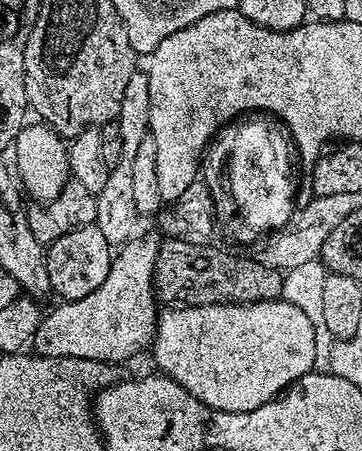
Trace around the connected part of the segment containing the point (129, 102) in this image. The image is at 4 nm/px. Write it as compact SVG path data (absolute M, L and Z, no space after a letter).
M138 71L127 79L127 87L123 87L121 106L115 118L115 124L119 127L119 152L117 163L112 166L107 175L107 183L103 191L99 191L97 198L97 219L95 224L99 231L103 231L103 239L111 247L120 247L134 236L133 228L137 225L139 214L135 207L131 180L131 163L135 159L135 151L139 151L139 143L149 133L149 74Z

